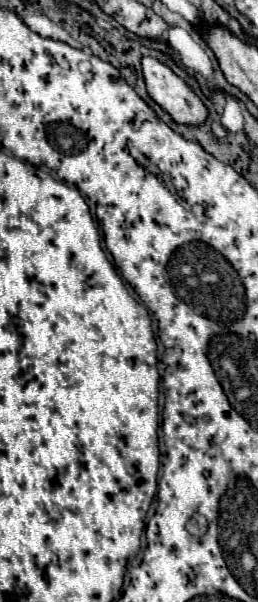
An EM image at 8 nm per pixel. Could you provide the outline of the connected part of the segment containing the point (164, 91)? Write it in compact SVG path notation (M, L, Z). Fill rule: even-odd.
M144 56L142 76L146 80L150 98L158 102L178 124L198 126L206 120L206 106L194 94L194 90L172 72L170 66L162 64L152 56Z

